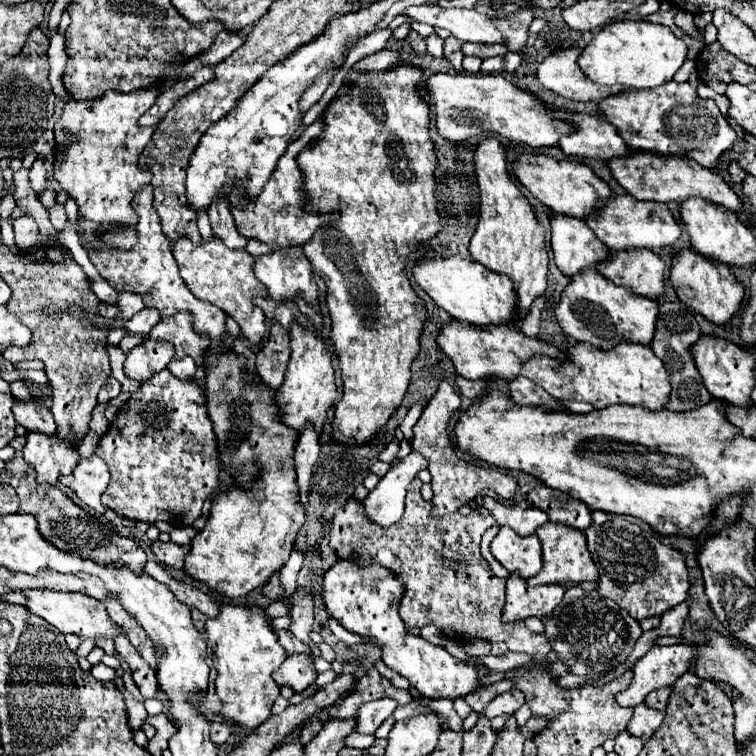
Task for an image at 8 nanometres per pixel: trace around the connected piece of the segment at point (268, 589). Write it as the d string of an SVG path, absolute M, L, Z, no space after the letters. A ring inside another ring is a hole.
M274 573L274 577L268 581L268 585L264 587L264 595L270 597L270 599L282 599L284 595L284 589L280 585L280 579L278 579L278 573Z

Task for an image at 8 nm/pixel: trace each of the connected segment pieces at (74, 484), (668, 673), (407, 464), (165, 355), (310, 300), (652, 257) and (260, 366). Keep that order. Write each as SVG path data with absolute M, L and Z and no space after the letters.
M92 455L84 463L78 463L70 477L62 479L62 485L70 487L96 513L104 513L106 507L100 503L100 495L108 487L108 481L108 465L98 455Z
M684 643L670 647L652 647L632 667L632 683L624 691L616 693L616 703L620 707L640 705L650 691L674 685L674 681L690 669L692 659L694 647Z
M414 449L410 451L408 457L400 459L398 465L394 465L362 501L370 521L384 527L394 525L394 521L400 521L404 513L406 489L410 481L418 475L418 471L426 467L428 459Z
M146 337L136 345L124 361L124 373L136 381L146 381L152 373L164 369L174 357L174 345Z
M292 245L292 247L280 247L270 251L268 255L258 255L254 257L254 265L252 265L254 275L268 287L268 293L276 299L276 301L284 301L284 299L294 299L298 293L304 295L306 303L312 305L314 309L318 303L318 287L314 283L312 277L312 265L308 263L308 257L304 255L304 249L300 245Z
M616 253L616 261L600 265L598 271L636 295L658 299L664 293L666 265L658 253Z
M272 321L270 337L256 353L256 371L262 381L278 389L284 381L284 371L290 361L290 335L278 321Z

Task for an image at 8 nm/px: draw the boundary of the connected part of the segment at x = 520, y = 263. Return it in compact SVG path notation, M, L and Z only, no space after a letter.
M484 137L478 143L474 151L474 173L480 187L480 217L468 251L474 261L512 279L522 307L520 315L524 317L530 303L546 291L548 251L544 245L544 229L538 223L532 205L508 173L506 149L496 137Z

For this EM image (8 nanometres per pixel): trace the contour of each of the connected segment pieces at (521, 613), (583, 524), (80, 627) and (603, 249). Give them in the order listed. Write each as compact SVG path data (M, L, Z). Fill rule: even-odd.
M510 573L506 583L506 605L504 605L504 621L518 621L530 615L534 617L550 617L556 605L562 601L566 593L564 585L536 585L530 587L524 577L518 573Z
M544 483L536 485L526 495L526 501L528 501L528 505L538 507L544 513L548 513L550 521L554 521L554 523L564 523L564 525L570 525L570 527L576 527L582 531L588 529L592 523L590 509L582 501L568 497L568 493L548 489Z
M24 591L26 595L26 603L24 607L28 607L28 611L32 611L34 615L46 619L50 625L54 625L60 633L64 635L78 635L82 639L114 639L118 635L126 635L128 631L122 625L116 625L106 607L102 605L102 601L82 595L82 593L58 593L58 591Z
M554 213L550 243L554 261L566 277L574 277L584 269L596 269L598 263L610 259L610 249L594 237L584 219Z

